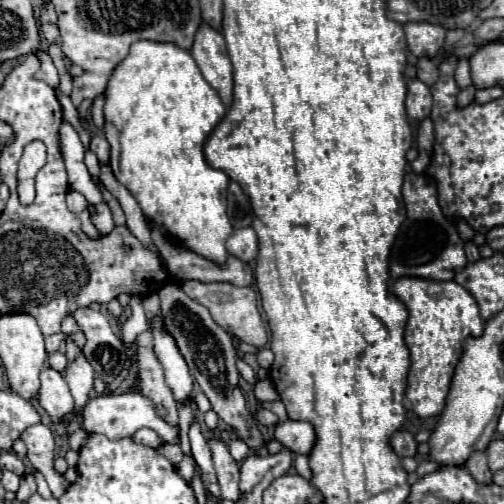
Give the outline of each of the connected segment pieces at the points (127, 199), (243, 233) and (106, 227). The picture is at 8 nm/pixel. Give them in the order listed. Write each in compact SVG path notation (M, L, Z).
M102 165L102 173L100 173L100 181L106 185L106 189L120 201L126 219L128 219L128 229L130 233L142 241L142 245L150 245L150 249L154 249L154 241L150 241L150 231L146 227L146 217L140 209L140 205L136 203L136 199L130 195L130 191L126 187L122 187L122 183L114 177L112 169L108 169L106 165Z
M252 227L236 229L226 241L226 249L230 255L234 255L246 263L252 263L258 255L258 237L256 237L254 229Z
M98 203L94 207L90 207L90 219L96 225L96 229L102 235L108 235L114 229L114 221L112 221L112 213L108 209L106 203Z

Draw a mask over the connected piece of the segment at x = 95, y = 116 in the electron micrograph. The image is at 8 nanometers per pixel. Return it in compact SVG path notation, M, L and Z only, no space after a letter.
M104 96L96 97L96 99L93 100L91 106L92 122L95 124L96 127L98 127L101 130L103 129L105 124L103 106Z

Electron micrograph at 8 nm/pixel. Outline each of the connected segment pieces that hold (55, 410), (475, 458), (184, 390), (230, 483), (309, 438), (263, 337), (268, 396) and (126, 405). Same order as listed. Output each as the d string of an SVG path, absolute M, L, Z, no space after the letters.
M48 367L40 373L40 381L42 389L38 393L38 403L46 409L54 423L62 423L62 419L74 411L74 399L62 373Z
M476 451L472 453L472 457L466 463L466 469L470 471L470 475L478 481L478 483L492 483L492 471L488 469L488 459L486 453Z
M156 315L150 321L150 329L154 335L154 355L158 357L164 369L164 381L174 393L176 403L186 403L194 391L194 377L170 333L166 333L162 325L162 317Z
M210 439L210 449L212 449L214 467L218 473L218 483L222 487L222 499L238 501L240 499L240 489L238 489L240 467L238 467L238 463L232 459L226 443L222 443L220 439Z
M286 421L278 423L274 437L288 449L292 449L296 455L310 455L314 443L316 443L316 433L314 427L306 421Z
M184 281L182 285L182 291L202 303L204 307L208 307L212 319L222 327L226 329L230 335L238 337L240 341L244 343L250 343L258 349L262 349L266 343L268 343L268 333L266 333L266 327L262 323L262 317L258 313L258 295L252 287L236 287L236 285L230 285L230 283L200 283L200 281Z
M268 379L258 381L256 387L254 387L254 393L256 393L256 397L258 397L260 401L276 401L276 399L280 399L278 391L274 389L274 383L268 381Z
M136 393L100 395L100 397L94 397L94 399L90 399L86 403L82 415L84 415L84 429L88 433L106 435L112 441L122 439L122 437L132 437L140 427L150 427L162 437L162 441L178 443L178 427L172 427L164 419L160 419L154 403L148 397L144 397L144 395L136 395Z

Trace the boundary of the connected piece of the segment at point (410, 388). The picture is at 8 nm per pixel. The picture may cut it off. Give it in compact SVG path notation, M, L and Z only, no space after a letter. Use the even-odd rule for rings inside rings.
M400 277L390 285L390 293L408 309L404 343L410 351L410 369L406 377L406 397L418 417L434 417L444 409L456 363L462 355L466 337L482 335L484 321L474 297L454 281L430 281L420 277Z

